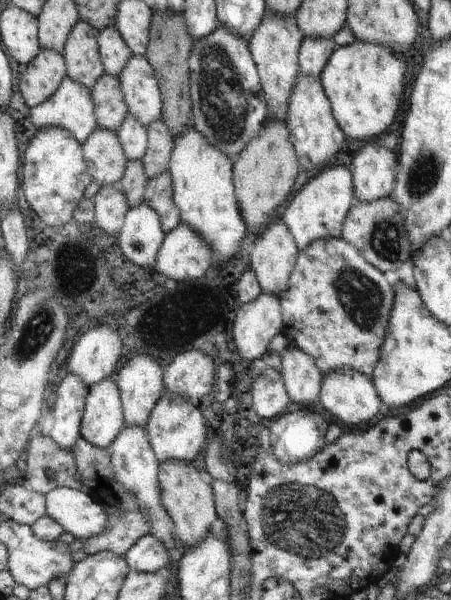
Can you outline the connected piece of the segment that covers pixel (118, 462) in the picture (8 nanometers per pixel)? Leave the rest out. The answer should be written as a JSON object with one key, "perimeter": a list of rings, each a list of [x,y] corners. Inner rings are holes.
{"perimeter":[[[127,424],[119,437],[110,446],[112,450],[112,465],[117,480],[136,496],[139,506],[152,520],[152,534],[155,535],[167,548],[174,549],[175,529],[174,520],[161,502],[160,487],[160,460],[152,447],[148,432],[145,427]]]}

